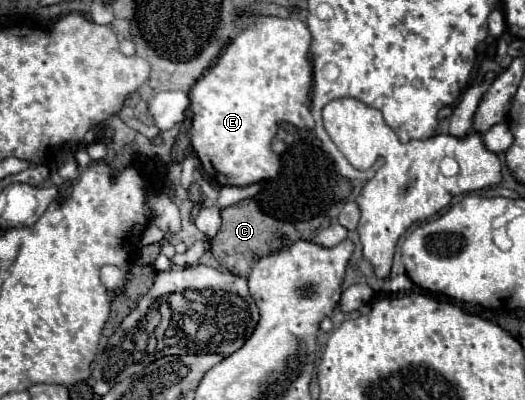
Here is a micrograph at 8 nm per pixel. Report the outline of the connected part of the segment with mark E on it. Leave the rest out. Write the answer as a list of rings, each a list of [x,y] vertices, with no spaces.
[[[295,17],[246,18],[242,20],[242,32],[230,42],[218,62],[194,84],[190,90],[192,128],[190,142],[200,158],[204,170],[216,178],[220,186],[248,186],[262,180],[272,180],[280,170],[280,156],[272,150],[272,140],[282,122],[298,128],[314,128],[310,114],[310,88],[312,88],[312,64],[308,60],[310,30]]]

